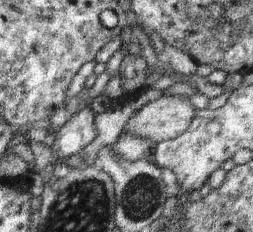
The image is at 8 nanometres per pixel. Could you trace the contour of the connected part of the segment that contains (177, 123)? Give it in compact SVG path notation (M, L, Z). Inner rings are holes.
M162 95L139 108L124 131L144 137L155 145L186 132L195 113L196 109L187 97Z

